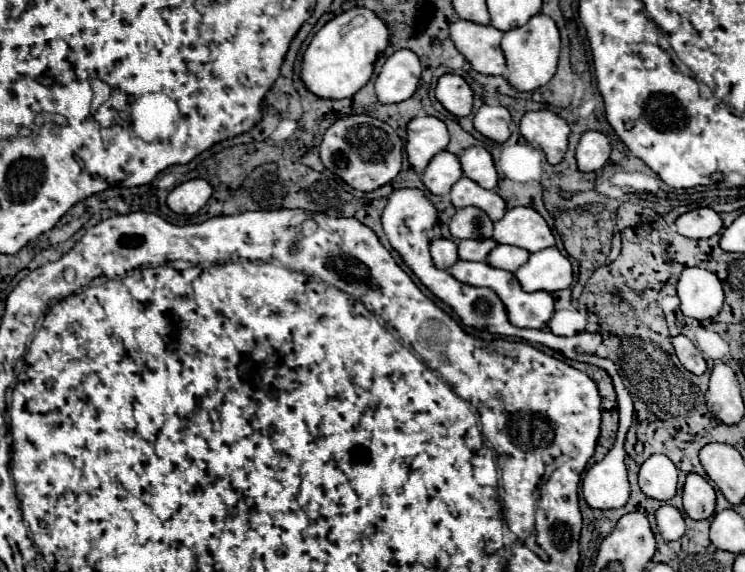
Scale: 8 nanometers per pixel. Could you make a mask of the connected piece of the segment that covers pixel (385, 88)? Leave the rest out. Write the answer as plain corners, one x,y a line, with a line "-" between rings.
401,49
387,57
375,81
375,95
379,103
401,103
409,99
421,79
421,63
413,51

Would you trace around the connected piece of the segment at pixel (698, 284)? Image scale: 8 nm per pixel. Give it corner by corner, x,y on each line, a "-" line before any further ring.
699,267
683,269
677,295
681,299
681,311
685,317
711,319
723,307
723,287
715,273

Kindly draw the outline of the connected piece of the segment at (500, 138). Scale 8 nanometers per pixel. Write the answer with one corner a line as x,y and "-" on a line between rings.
483,105
475,117
473,117
473,127
487,139
495,141
495,143
505,143
511,135
509,131
509,123
511,123
511,115
503,105

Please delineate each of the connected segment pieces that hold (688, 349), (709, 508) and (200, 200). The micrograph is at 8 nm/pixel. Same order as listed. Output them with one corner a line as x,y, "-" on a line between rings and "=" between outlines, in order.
677,335
671,341
675,347
675,355
679,357
679,361
683,363
683,367
687,371
691,371
693,375
703,375
707,371
707,363
705,363
701,351
685,335
=
689,473
683,485
683,509
691,519
709,519
715,513
715,491
707,479
=
191,179
187,183
177,185
169,197
167,197
167,205
171,211
175,213
187,213
193,215
197,213
211,197
211,185
205,179

